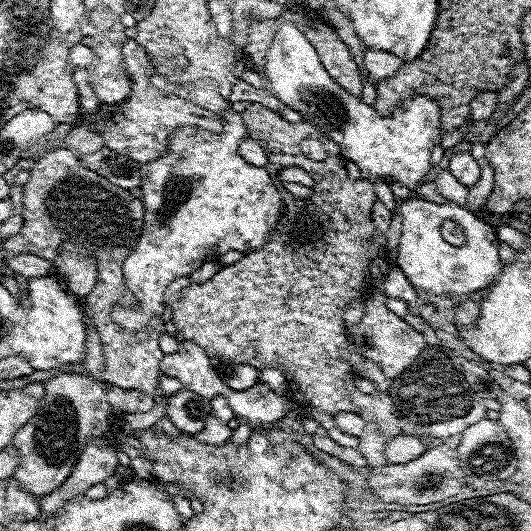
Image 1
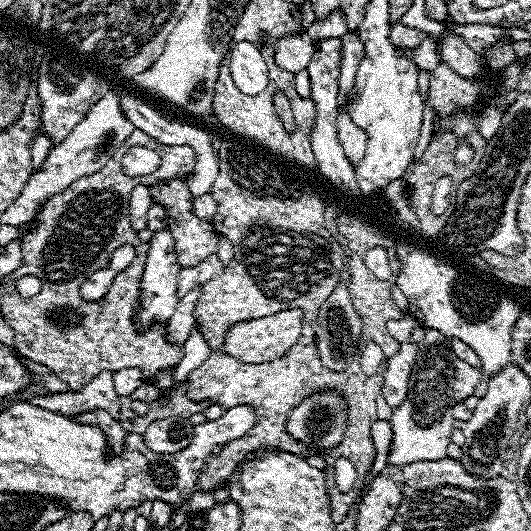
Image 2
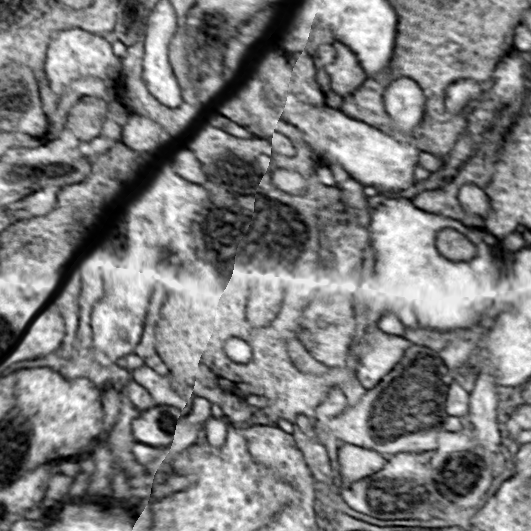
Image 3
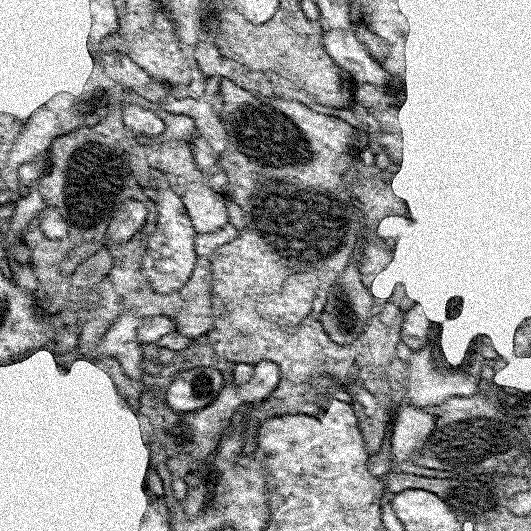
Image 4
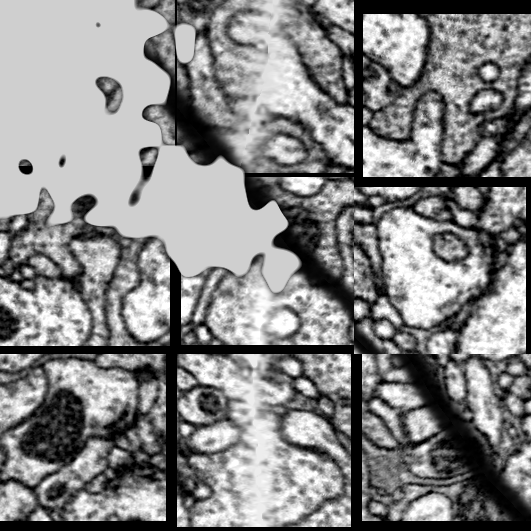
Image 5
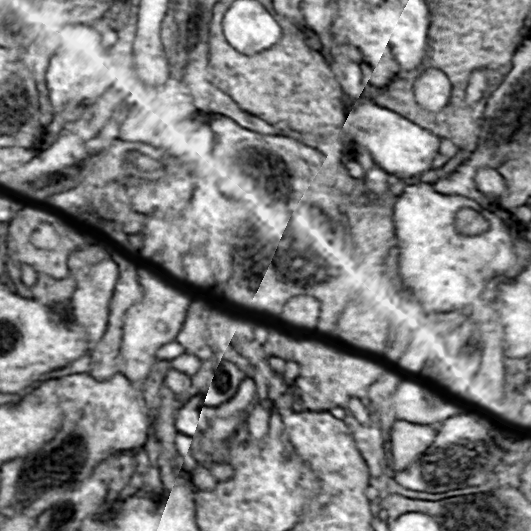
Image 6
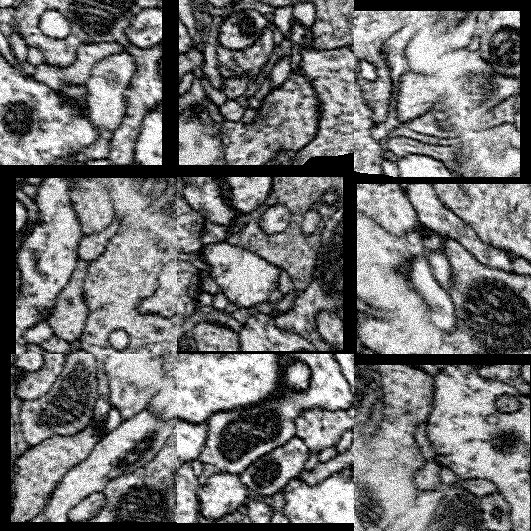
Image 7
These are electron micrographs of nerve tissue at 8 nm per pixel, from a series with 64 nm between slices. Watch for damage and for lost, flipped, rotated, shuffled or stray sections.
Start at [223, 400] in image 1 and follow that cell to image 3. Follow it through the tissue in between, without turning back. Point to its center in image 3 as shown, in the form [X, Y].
[202, 412]

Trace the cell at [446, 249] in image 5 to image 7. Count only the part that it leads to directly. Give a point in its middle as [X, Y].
[507, 404]

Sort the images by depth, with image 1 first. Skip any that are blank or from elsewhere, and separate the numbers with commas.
1, 5, 3, 6, 7, 4, 2

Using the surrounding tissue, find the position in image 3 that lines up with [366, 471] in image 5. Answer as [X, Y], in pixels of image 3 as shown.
[310, 495]

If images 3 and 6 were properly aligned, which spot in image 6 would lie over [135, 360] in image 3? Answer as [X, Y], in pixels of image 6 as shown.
[176, 348]

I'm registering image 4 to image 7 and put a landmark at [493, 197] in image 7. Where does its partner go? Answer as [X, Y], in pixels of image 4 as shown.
[266, 43]

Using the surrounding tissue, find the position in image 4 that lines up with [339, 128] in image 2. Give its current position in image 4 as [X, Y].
[356, 35]

